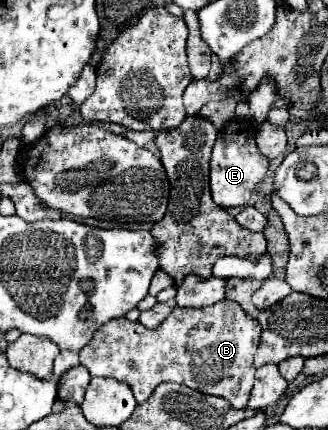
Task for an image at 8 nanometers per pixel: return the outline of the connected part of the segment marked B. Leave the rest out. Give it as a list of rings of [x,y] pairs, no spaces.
[[[224,299],[204,309],[176,307],[156,329],[146,329],[126,317],[112,319],[80,351],[80,363],[92,377],[114,377],[128,383],[138,403],[144,403],[160,383],[172,381],[206,395],[224,397],[234,409],[244,409],[254,383],[252,359],[260,333],[256,319],[248,317],[236,301]]]

